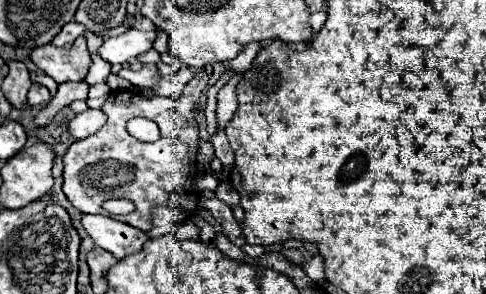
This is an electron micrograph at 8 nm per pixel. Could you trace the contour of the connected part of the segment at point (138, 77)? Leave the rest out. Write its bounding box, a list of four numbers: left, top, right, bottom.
[120,64,162,88]

